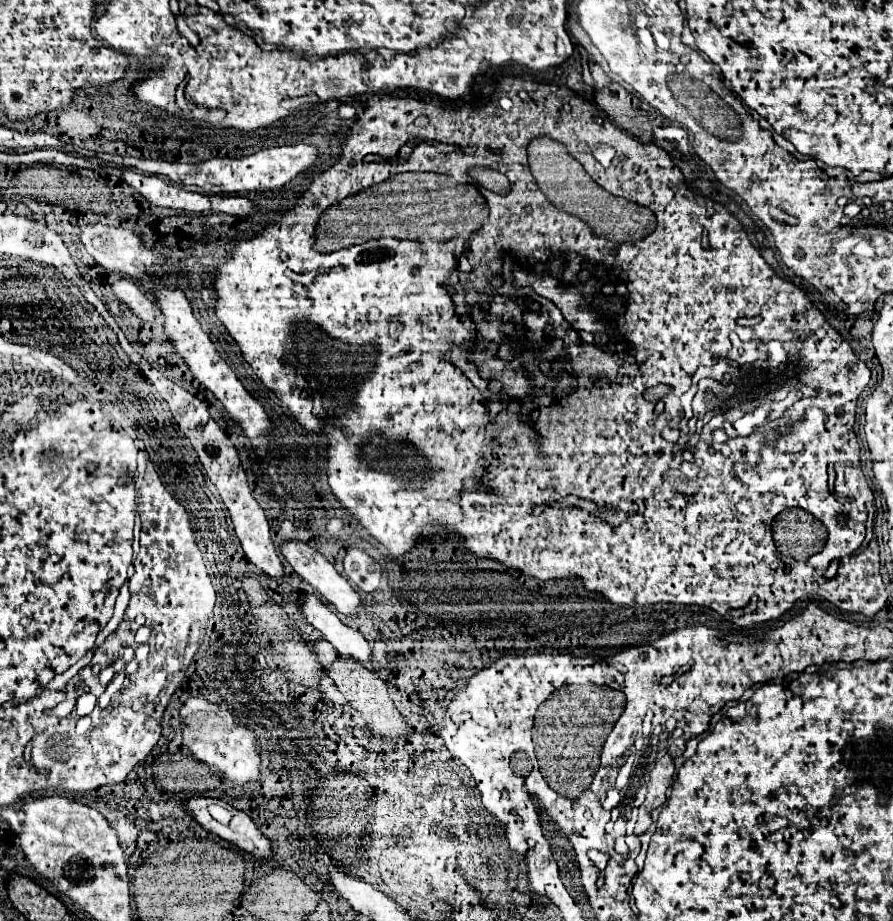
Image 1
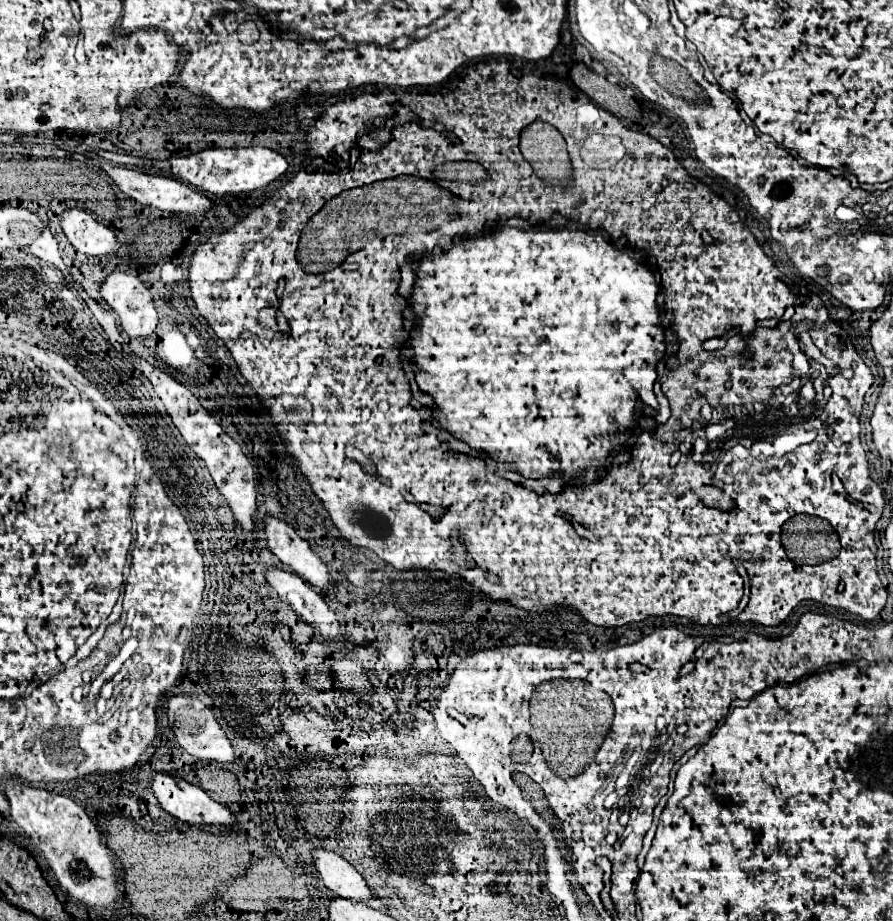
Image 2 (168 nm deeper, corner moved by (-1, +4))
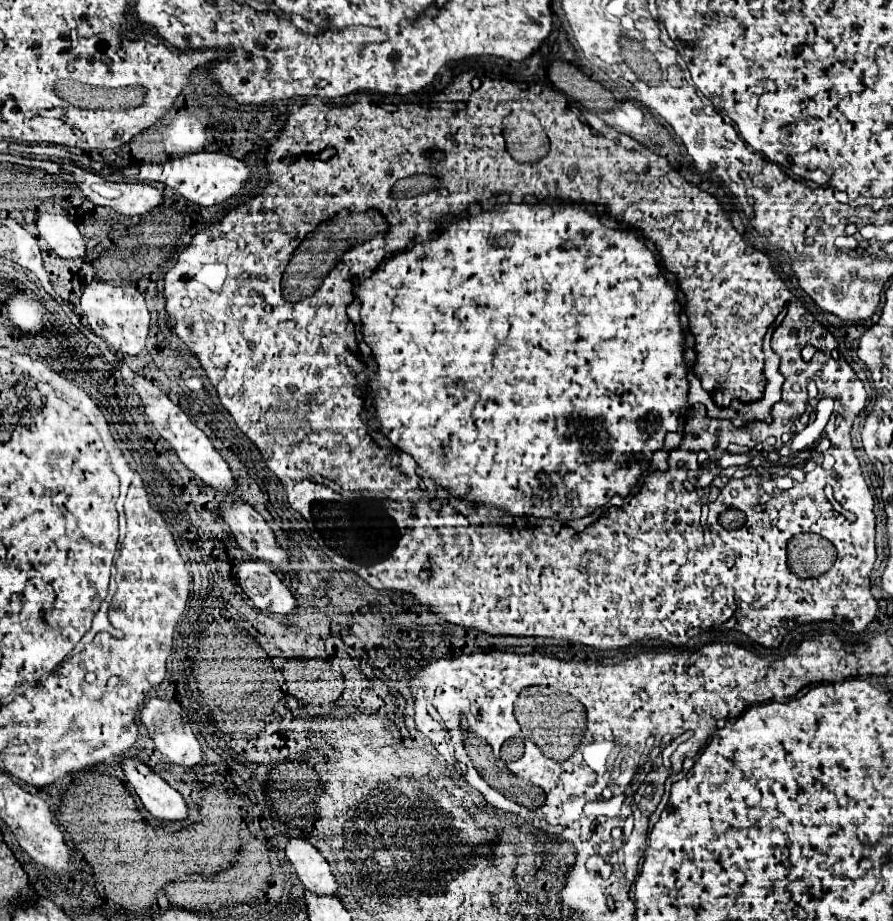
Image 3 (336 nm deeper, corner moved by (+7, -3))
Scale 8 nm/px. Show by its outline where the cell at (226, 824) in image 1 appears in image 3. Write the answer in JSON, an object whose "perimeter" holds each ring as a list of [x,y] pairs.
{"perimeter":[[[126,758],[122,762],[124,774],[128,782],[134,786],[136,794],[140,796],[144,808],[160,820],[184,820],[190,814],[188,802],[182,798],[178,790],[174,790],[168,782],[164,782],[152,768],[144,762]]]}

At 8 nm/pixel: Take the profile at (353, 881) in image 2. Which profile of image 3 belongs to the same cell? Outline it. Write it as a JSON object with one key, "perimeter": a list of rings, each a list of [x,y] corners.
{"perimeter":[[[292,838],[286,846],[286,856],[294,864],[306,890],[320,896],[334,896],[338,892],[338,882],[330,870],[330,864],[310,842]]]}

